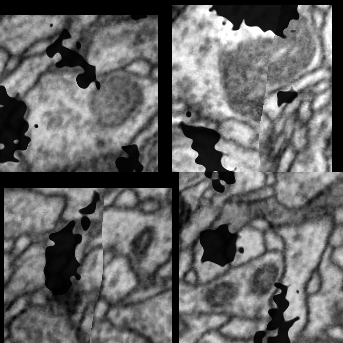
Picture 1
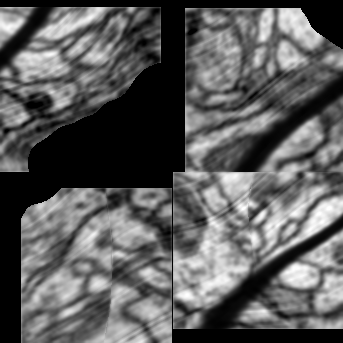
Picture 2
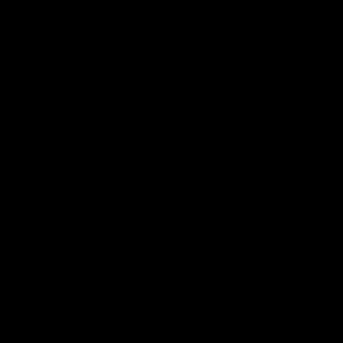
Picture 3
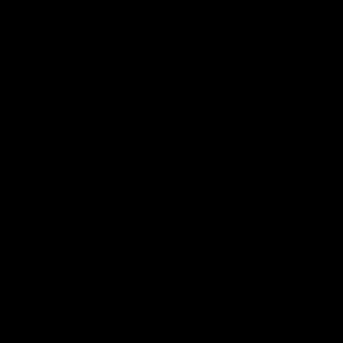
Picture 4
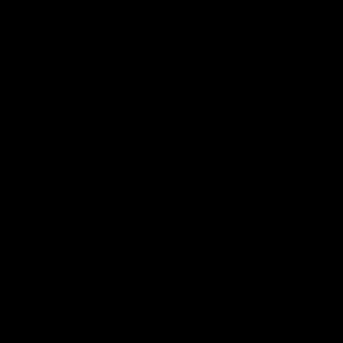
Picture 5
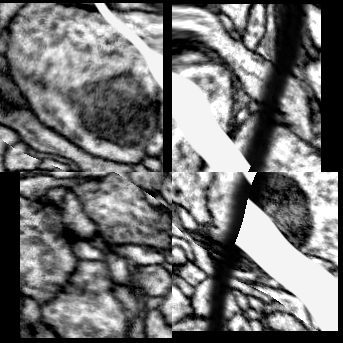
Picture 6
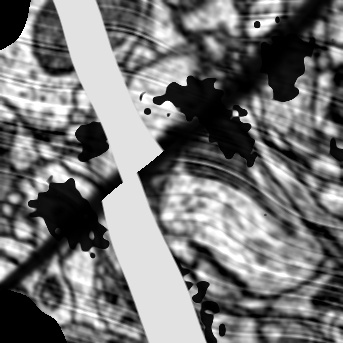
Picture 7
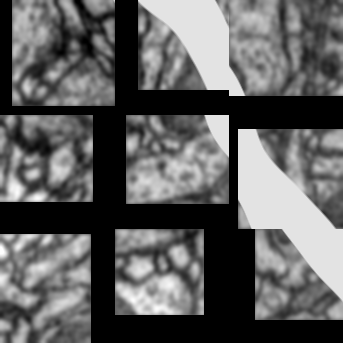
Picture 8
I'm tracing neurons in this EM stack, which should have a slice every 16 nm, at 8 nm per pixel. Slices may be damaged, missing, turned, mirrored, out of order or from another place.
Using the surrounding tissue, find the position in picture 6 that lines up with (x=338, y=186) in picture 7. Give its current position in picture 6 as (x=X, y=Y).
(x=25, y=167)

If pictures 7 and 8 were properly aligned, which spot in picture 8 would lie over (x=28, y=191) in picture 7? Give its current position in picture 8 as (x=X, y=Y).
(x=295, y=271)

